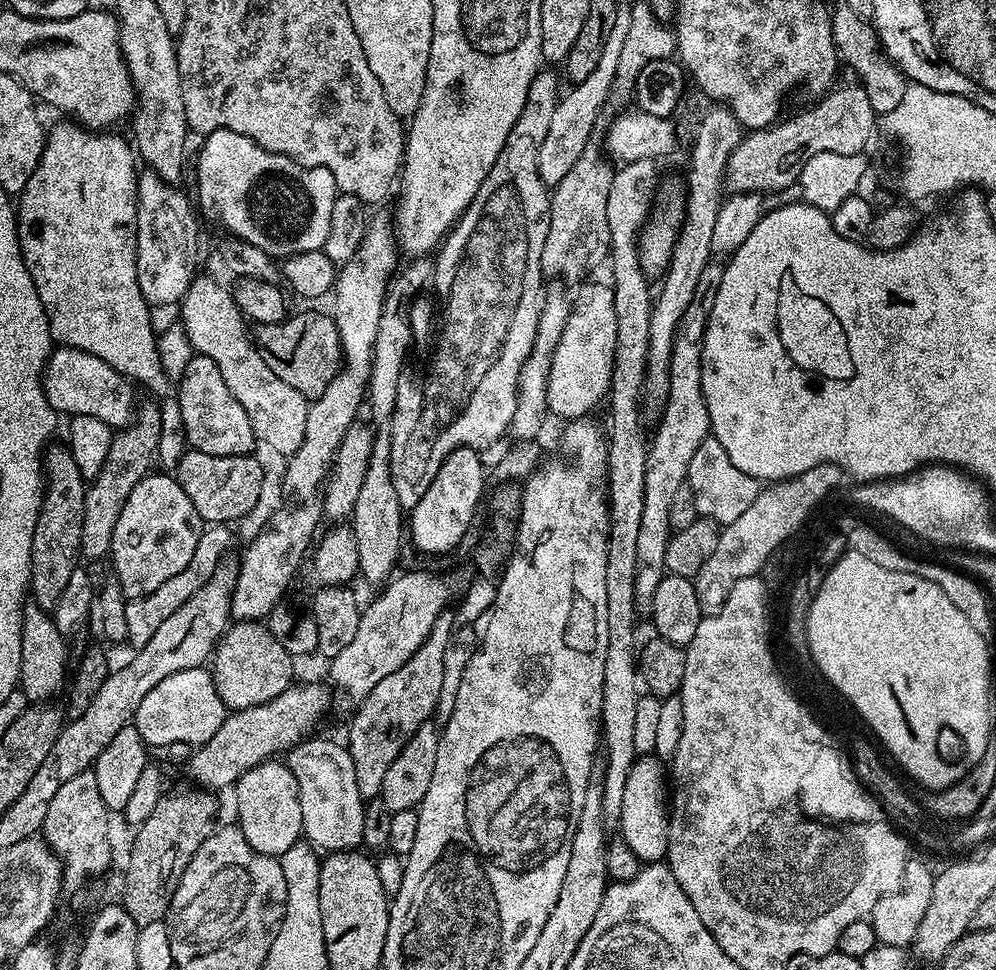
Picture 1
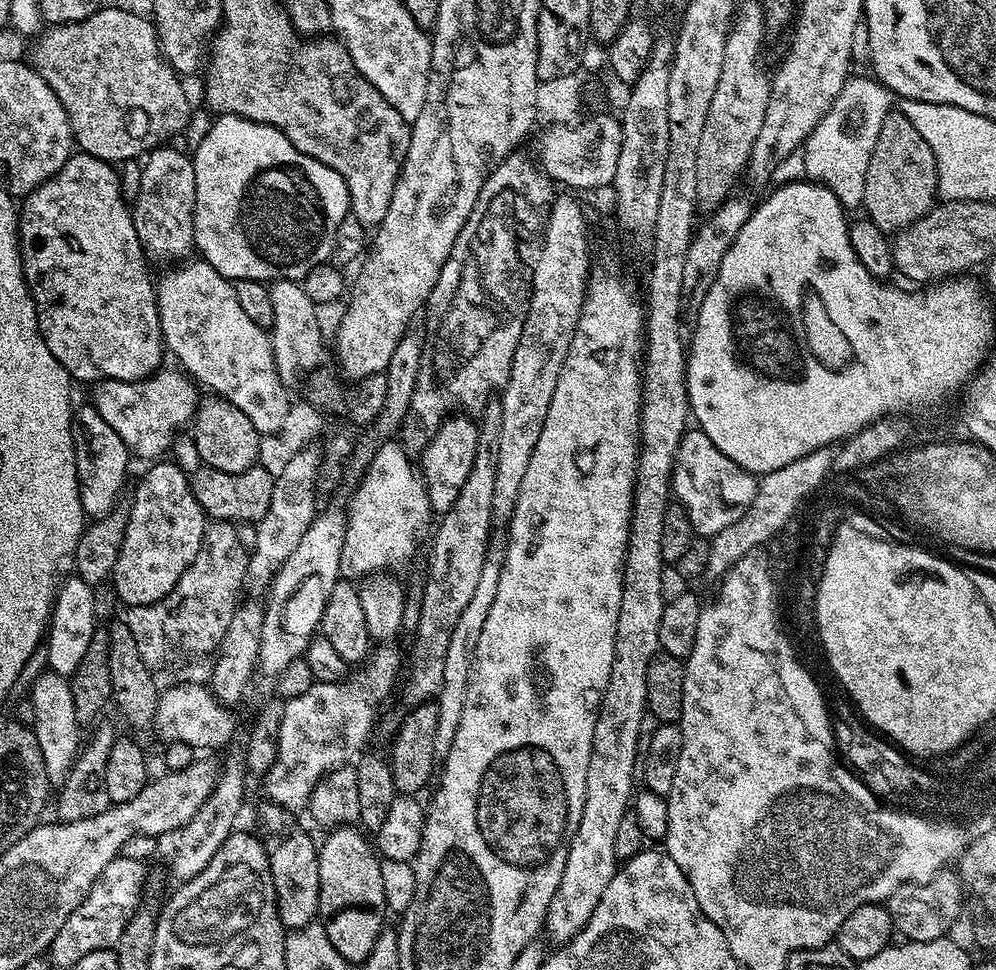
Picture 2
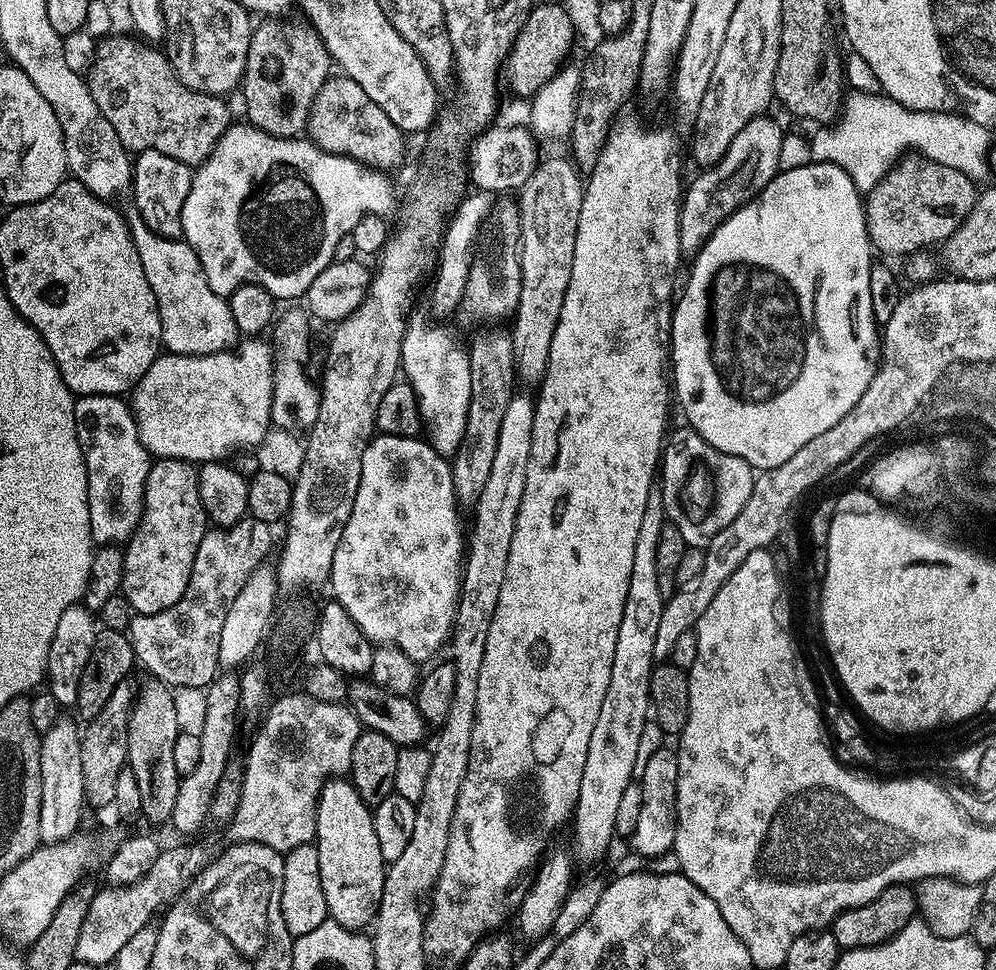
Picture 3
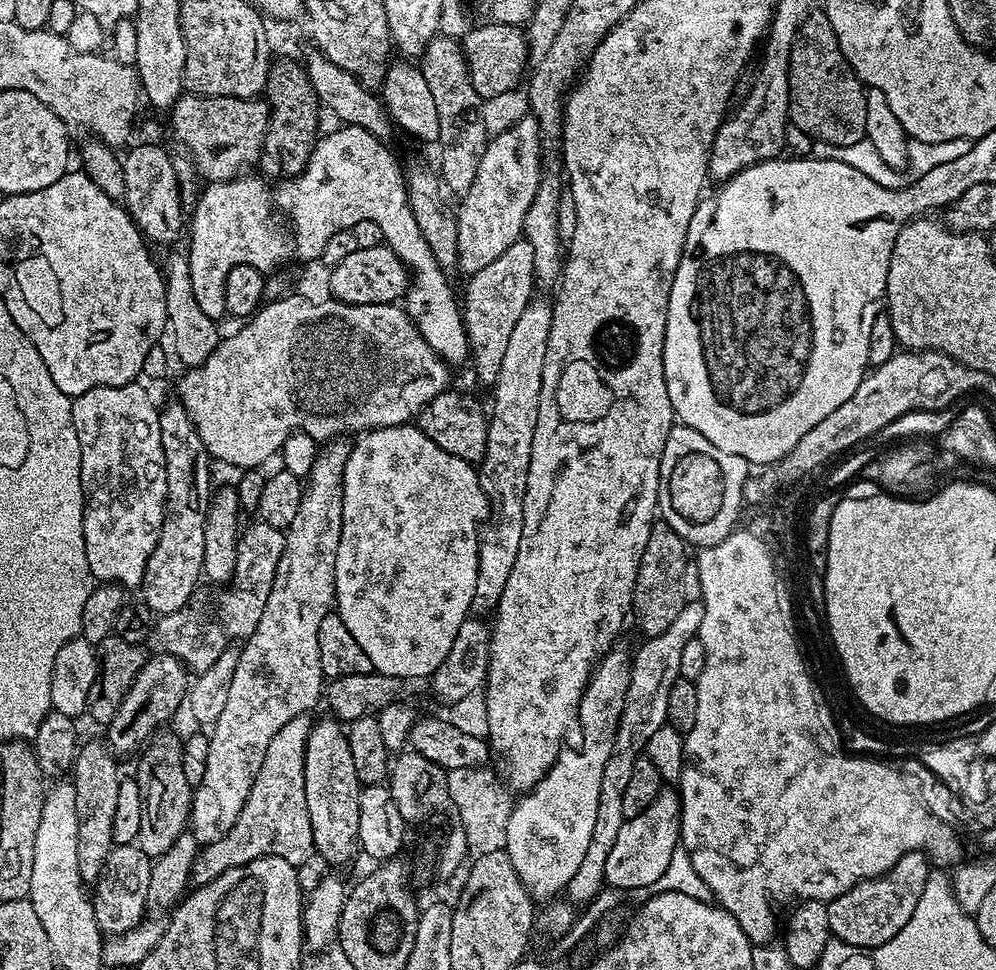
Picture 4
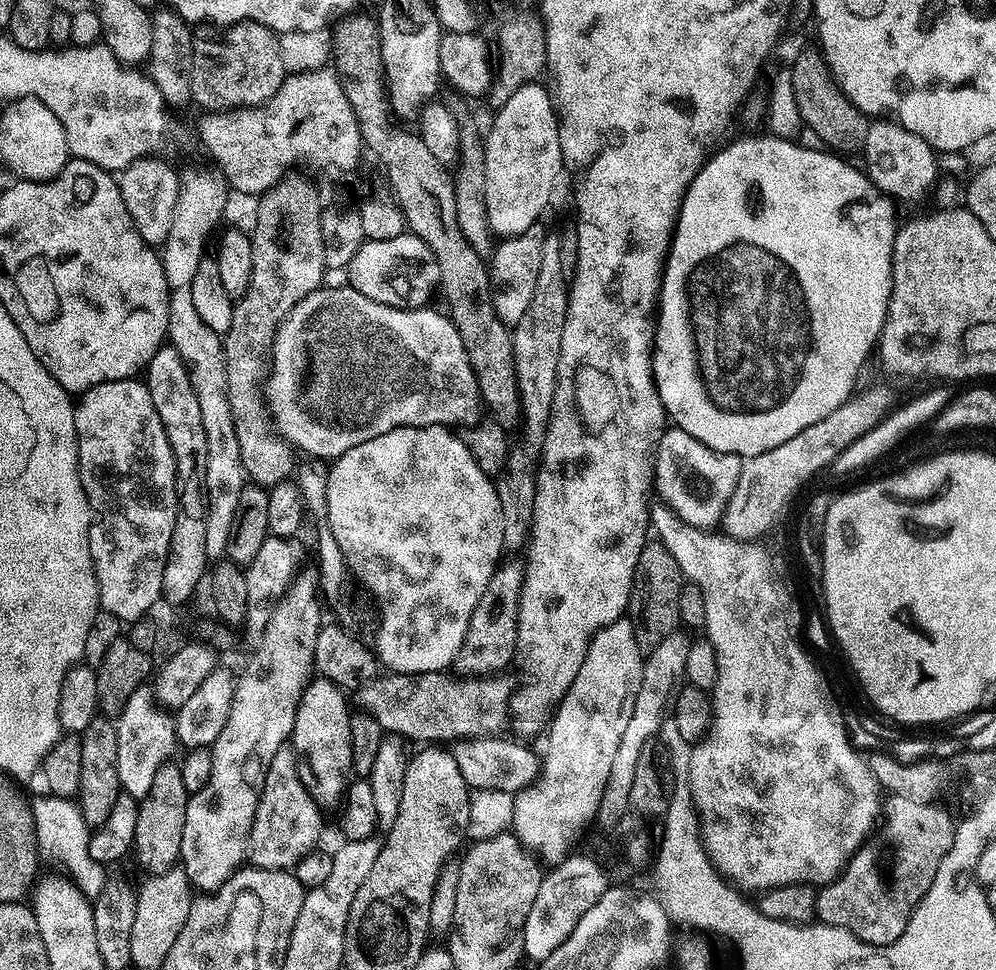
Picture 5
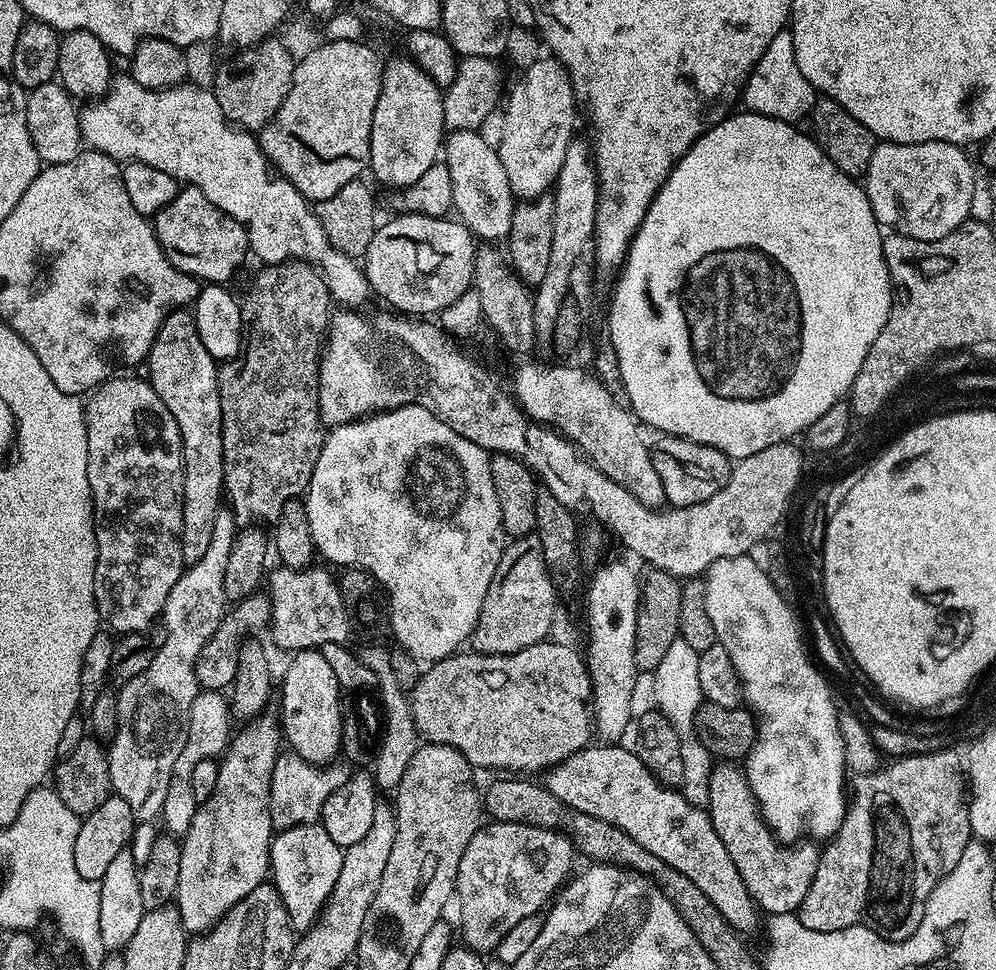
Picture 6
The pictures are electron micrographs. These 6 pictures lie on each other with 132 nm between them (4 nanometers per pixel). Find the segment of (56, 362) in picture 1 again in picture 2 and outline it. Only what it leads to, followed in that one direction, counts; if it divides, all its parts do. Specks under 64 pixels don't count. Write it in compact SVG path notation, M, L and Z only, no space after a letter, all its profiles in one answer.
M161 367L145 380L103 379L93 387L96 389L92 392L91 407L102 414L108 425L114 426L118 438L122 438L133 457L141 456L147 462L163 457L160 455L171 449L173 441L183 429L180 427L184 423L187 425L196 414L197 385L183 371L172 368Z

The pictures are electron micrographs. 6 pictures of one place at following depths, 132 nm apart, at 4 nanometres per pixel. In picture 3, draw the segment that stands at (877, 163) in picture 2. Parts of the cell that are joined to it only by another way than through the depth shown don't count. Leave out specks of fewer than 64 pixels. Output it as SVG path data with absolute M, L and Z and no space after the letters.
M908 154L897 159L888 169L888 173L866 193L863 201L864 226L871 247L873 244L878 251L885 252L888 256L907 258L921 250L931 249L931 244L939 245L954 234L960 222L967 218L968 212L975 205L978 188L972 184L975 184L973 177L962 174L962 170L954 170L954 166L942 166L919 154Z

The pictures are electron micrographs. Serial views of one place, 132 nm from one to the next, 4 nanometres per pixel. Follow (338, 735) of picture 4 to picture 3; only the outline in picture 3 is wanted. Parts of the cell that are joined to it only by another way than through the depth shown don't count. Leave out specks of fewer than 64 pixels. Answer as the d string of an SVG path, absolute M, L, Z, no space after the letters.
M329 778L320 791L316 803L316 838L318 870L322 874L322 894L326 894L326 906L331 923L351 930L364 930L371 925L384 885L386 862L378 850L378 838L374 835L373 809L364 804L351 779Z

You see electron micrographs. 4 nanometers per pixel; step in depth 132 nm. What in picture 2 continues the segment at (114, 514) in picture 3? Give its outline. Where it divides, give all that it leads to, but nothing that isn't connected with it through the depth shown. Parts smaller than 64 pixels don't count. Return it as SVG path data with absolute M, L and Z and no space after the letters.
M91 406L77 407L72 413L72 437L74 438L74 458L80 483L80 497L85 517L99 518L108 516L117 507L116 499L124 488L124 479L128 476L128 448L118 438L114 426L110 426Z

